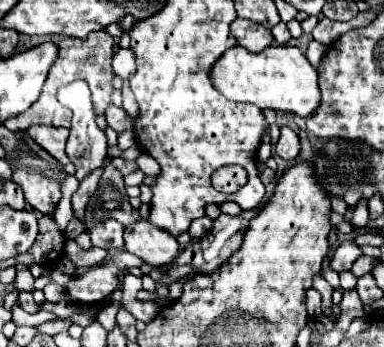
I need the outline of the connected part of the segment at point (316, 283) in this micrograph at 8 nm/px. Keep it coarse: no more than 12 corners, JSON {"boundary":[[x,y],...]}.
{"boundary":[[321,274],[313,278],[313,288],[323,296],[323,310],[331,306],[333,288]]}

